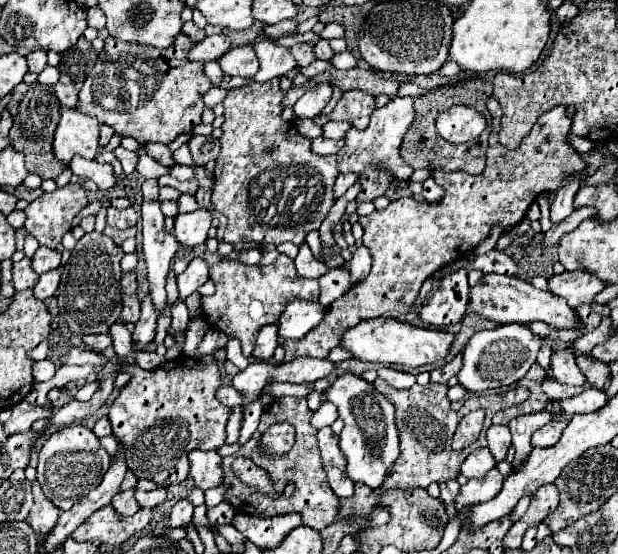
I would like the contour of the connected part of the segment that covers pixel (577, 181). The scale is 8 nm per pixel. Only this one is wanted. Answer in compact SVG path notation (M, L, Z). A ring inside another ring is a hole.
M573 176L567 180L565 186L561 186L551 202L551 222L561 222L573 212L573 196L577 190L585 184L585 176Z

